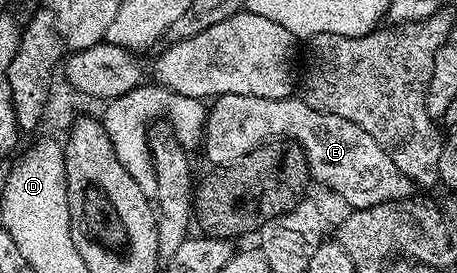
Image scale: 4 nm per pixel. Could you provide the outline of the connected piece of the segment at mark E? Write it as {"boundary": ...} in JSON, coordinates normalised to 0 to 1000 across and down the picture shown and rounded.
{"boundary":[[[479,348],[457,381],[446,447],[451,447],[451,582],[460,604],[514,597],[571,524],[589,524],[602,509],[635,509],[665,546],[685,667],[707,670],[718,696],[733,700],[759,744],[759,762],[781,766],[858,744],[873,729],[895,729],[908,711],[908,674],[867,612],[864,593],[796,473],[748,429],[694,410],[656,355],[589,363],[540,348]]]}

